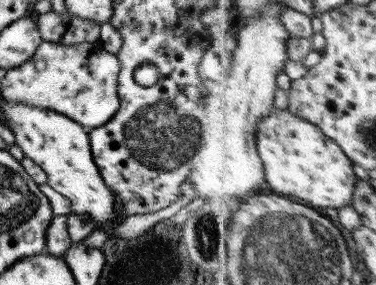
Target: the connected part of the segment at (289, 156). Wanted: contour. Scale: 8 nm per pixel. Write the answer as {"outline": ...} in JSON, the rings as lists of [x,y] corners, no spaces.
{"outline":[[[276,106],[259,124],[258,145],[275,192],[303,198],[305,204],[316,208],[354,206],[359,177],[353,170],[353,159],[314,122]]]}

